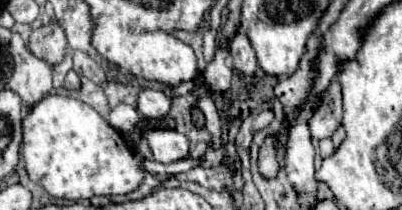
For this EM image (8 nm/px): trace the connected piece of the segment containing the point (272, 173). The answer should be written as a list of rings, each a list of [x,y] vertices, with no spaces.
[[[269,136],[263,140],[259,148],[259,172],[263,178],[275,178],[279,172],[279,158],[277,158],[277,148],[279,148],[281,136]]]

